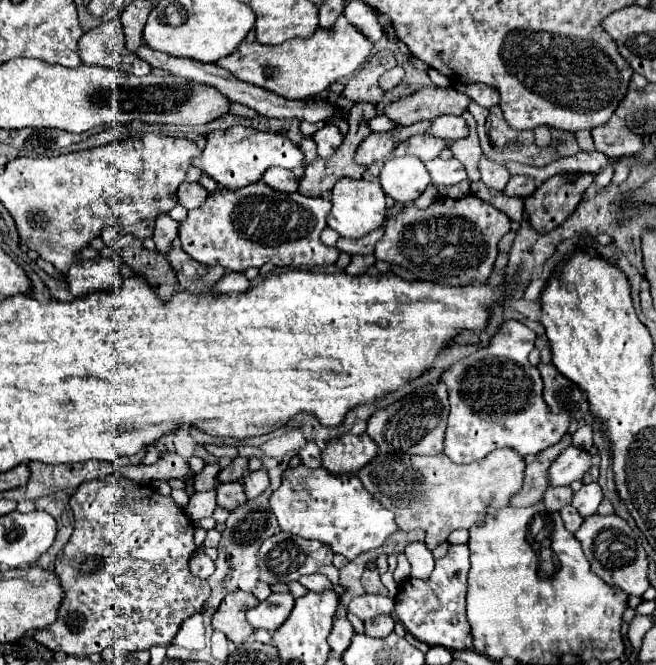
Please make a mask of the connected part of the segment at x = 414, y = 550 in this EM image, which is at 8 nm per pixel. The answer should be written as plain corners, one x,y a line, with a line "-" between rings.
410,543
404,549
410,565
412,565
412,575
416,579
428,579
428,575
434,569
434,557
432,553
426,549
424,543

